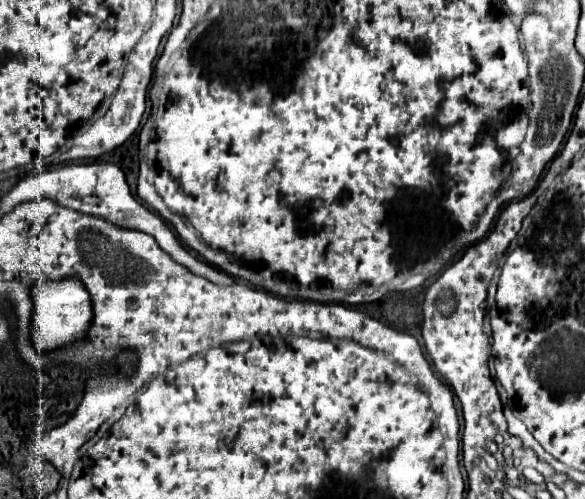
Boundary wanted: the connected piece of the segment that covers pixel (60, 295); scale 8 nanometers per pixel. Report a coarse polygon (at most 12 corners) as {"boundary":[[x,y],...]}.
{"boundary":[[76,276],[32,286],[38,354],[86,338],[92,302]]}

